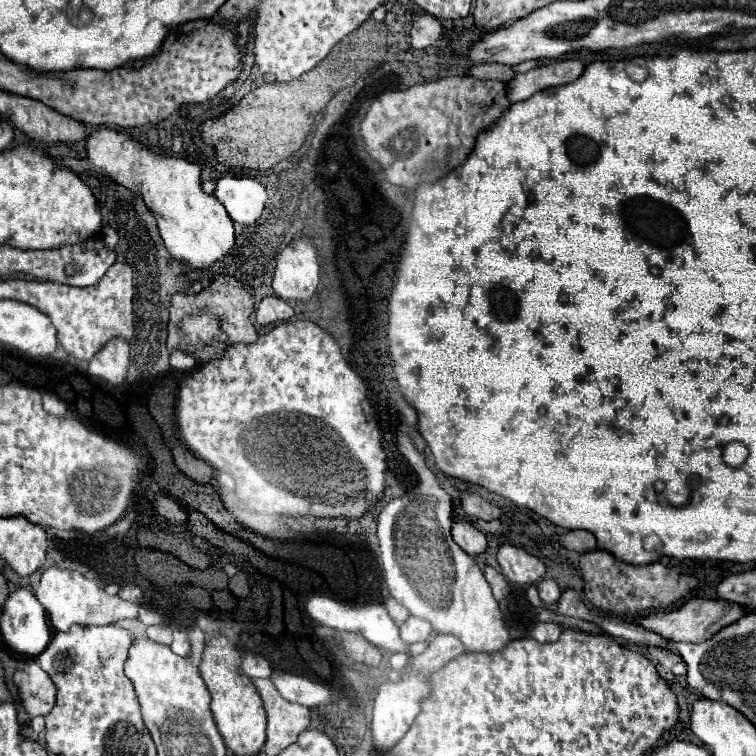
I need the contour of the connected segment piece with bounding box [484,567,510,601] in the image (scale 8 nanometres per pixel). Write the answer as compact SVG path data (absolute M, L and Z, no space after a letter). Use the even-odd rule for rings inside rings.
M486 567L486 569L484 569L484 577L486 577L486 581L490 583L496 601L502 601L502 599L510 593L510 587L508 587L506 579L504 579L502 573L498 573L494 567Z

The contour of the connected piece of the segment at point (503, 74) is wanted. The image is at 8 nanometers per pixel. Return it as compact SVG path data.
M474 65L468 73L476 79L498 79L502 83L508 83L516 77L516 71L506 65Z

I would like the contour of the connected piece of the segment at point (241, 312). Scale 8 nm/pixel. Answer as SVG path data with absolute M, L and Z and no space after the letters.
M218 275L212 285L200 293L176 293L172 297L172 307L170 307L170 321L168 321L168 343L170 345L178 345L178 341L182 341L182 335L178 335L178 327L182 325L182 319L186 315L196 315L198 311L210 311L210 315L218 315L218 321L222 323L222 339L218 339L218 343L214 343L214 347L204 347L200 353L220 353L224 347L232 345L232 343L254 343L258 339L256 327L250 321L250 315L254 311L254 297L252 293L248 293L242 283L236 277L230 275Z

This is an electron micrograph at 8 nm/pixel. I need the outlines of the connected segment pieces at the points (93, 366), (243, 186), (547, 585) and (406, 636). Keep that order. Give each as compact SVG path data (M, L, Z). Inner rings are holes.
M110 339L94 359L88 363L88 373L100 377L108 387L120 387L126 381L128 373L128 343L126 339Z
M220 177L214 195L222 201L230 219L242 225L252 225L266 203L266 189L252 177Z
M544 579L544 581L540 581L536 587L538 587L540 599L542 599L544 605L554 605L554 603L560 599L560 593L562 593L562 591L560 591L560 587L558 587L556 581Z
M408 617L400 627L400 635L406 643L416 643L416 641L428 639L432 635L432 627L430 623L426 623L426 619Z

